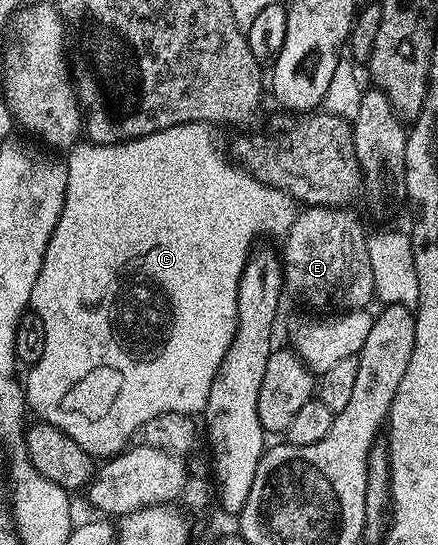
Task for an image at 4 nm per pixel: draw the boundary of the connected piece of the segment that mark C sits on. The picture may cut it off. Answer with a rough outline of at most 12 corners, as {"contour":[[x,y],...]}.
{"contour":[[188,122],[68,151],[28,409],[204,411],[294,199]]}

